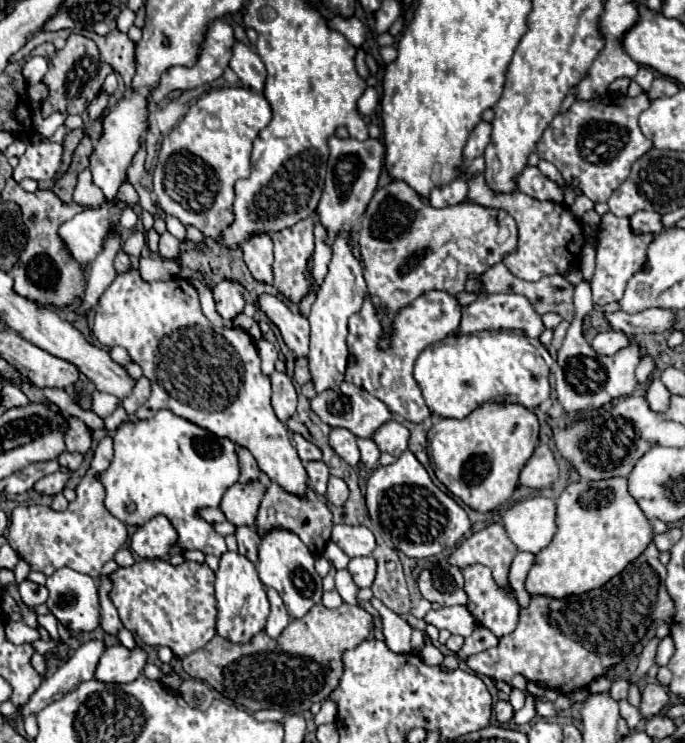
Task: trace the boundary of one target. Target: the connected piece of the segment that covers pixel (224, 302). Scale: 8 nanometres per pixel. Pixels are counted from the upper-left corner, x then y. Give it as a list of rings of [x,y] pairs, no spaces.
[[[222,279],[214,285],[214,301],[224,319],[234,319],[244,309],[244,287],[236,279]]]

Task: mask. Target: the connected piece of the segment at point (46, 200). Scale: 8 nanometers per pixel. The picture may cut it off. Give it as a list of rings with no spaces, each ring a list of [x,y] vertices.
[[[14,179],[6,181],[2,199],[14,201],[20,205],[22,221],[28,227],[26,249],[24,249],[18,265],[14,265],[14,269],[10,271],[10,277],[14,279],[14,293],[18,293],[20,297],[26,297],[42,307],[54,307],[54,309],[64,309],[64,307],[70,307],[76,301],[80,301],[84,295],[84,289],[86,289],[88,271],[82,269],[82,265],[72,257],[70,249],[60,239],[58,229],[64,221],[72,219],[76,213],[80,213],[88,207],[78,205],[78,203],[68,205],[52,191],[38,189],[34,193],[28,193],[28,191],[20,189]]]

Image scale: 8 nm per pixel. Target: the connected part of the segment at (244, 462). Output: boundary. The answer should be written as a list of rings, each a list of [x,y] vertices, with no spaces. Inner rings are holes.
[[[238,447],[238,457],[240,457],[240,483],[250,483],[250,481],[258,481],[262,471],[256,463],[256,459],[252,457],[252,453],[248,449]]]

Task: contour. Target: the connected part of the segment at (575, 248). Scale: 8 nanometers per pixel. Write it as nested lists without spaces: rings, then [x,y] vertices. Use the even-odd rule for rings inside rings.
[[[482,173],[466,179],[468,185],[468,201],[478,201],[482,205],[490,205],[496,209],[506,209],[518,223],[518,253],[506,257],[504,265],[524,281],[538,281],[546,275],[564,275],[570,265],[580,259],[580,249],[584,241],[584,233],[580,223],[572,217],[566,203],[554,205],[550,201],[534,201],[524,193],[496,193],[488,187]]]

